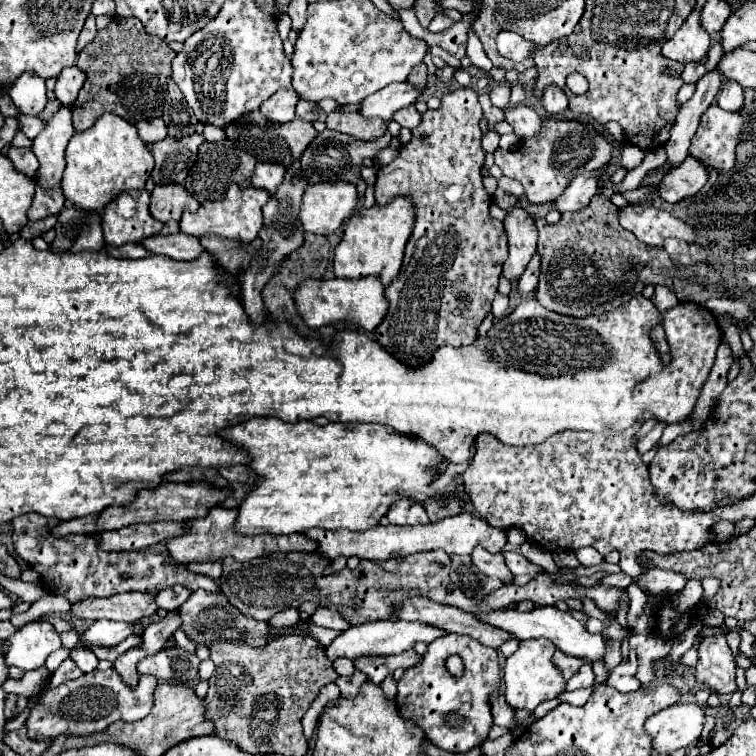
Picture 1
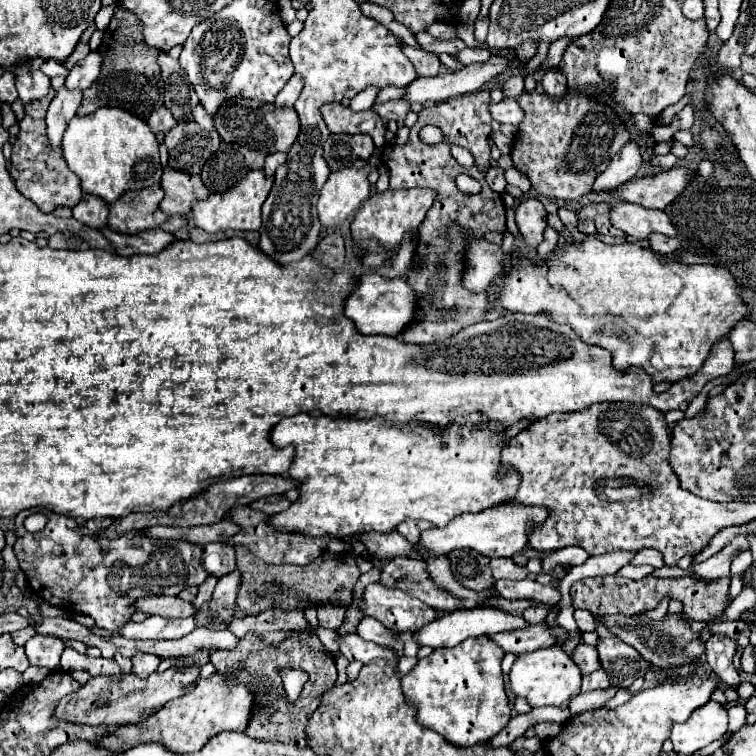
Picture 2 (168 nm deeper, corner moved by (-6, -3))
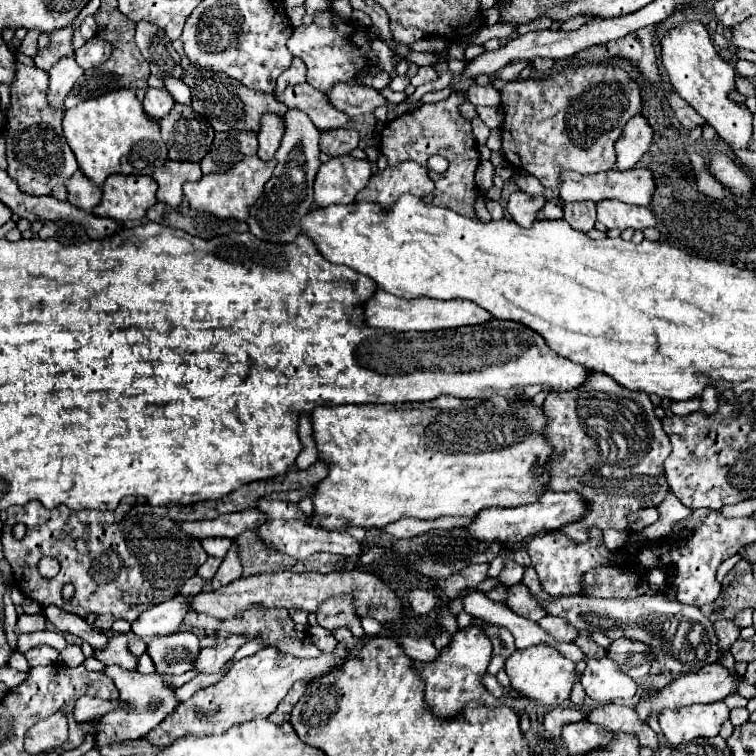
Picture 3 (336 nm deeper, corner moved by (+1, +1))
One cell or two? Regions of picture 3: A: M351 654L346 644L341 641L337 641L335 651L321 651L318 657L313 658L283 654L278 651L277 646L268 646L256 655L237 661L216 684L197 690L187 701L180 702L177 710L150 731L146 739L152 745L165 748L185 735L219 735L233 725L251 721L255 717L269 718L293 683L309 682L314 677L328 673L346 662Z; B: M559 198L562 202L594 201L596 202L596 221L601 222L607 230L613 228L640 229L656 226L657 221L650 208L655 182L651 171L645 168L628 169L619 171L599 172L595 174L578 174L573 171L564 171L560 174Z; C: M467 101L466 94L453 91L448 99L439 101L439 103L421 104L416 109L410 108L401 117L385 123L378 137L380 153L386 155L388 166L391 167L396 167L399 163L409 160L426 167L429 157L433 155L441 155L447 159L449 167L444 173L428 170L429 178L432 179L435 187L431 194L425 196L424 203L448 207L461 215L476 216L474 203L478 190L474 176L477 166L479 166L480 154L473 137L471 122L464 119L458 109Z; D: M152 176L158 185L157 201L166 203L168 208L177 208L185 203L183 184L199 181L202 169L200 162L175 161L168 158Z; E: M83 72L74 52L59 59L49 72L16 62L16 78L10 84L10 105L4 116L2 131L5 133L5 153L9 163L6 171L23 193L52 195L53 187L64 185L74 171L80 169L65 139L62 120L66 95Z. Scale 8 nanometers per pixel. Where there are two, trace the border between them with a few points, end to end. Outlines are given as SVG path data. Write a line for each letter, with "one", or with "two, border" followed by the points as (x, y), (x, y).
A: one
B: two, border (596, 202), (604, 199), (616, 199), (649, 207)
C: one
D: one
E: two, border (48, 72), (48, 102), (51, 105), (62, 106)

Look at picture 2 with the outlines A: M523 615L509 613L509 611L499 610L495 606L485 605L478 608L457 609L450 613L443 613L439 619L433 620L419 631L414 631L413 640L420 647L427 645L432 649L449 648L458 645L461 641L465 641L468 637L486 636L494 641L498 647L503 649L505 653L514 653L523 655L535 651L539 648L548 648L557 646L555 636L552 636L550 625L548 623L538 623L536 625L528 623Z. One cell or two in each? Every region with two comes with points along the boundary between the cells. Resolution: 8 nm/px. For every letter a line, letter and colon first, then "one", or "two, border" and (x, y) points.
A: two, border (531, 625), (508, 630), (485, 635)

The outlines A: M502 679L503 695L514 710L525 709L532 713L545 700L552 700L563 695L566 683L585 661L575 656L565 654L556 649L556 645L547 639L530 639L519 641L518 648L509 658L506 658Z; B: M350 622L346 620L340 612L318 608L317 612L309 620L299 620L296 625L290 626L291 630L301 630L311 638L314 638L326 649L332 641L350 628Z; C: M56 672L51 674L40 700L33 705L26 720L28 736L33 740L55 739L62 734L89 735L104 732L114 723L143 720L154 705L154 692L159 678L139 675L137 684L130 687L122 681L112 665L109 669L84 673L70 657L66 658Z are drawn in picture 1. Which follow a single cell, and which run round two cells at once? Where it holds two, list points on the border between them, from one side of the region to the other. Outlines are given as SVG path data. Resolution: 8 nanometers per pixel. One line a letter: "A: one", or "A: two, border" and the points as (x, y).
A: two, border (556, 649), (552, 655), (552, 663), (561, 672), (566, 681)
B: two, border (311, 618), (318, 625), (337, 629), (340, 632)
C: two, border (84, 673), (77, 678), (66, 680), (55, 687), (45, 690)

